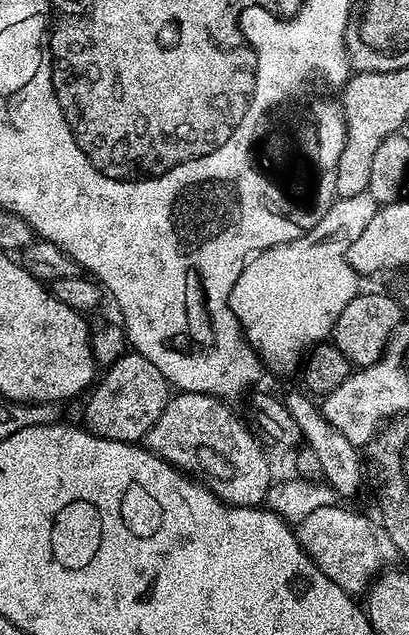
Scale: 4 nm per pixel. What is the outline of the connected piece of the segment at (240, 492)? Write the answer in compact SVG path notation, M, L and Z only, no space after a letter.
M177 392L169 396L158 423L150 427L143 444L181 473L205 485L226 504L260 507L274 482L272 465L260 446L261 438L228 405L231 404L227 400L205 393Z

